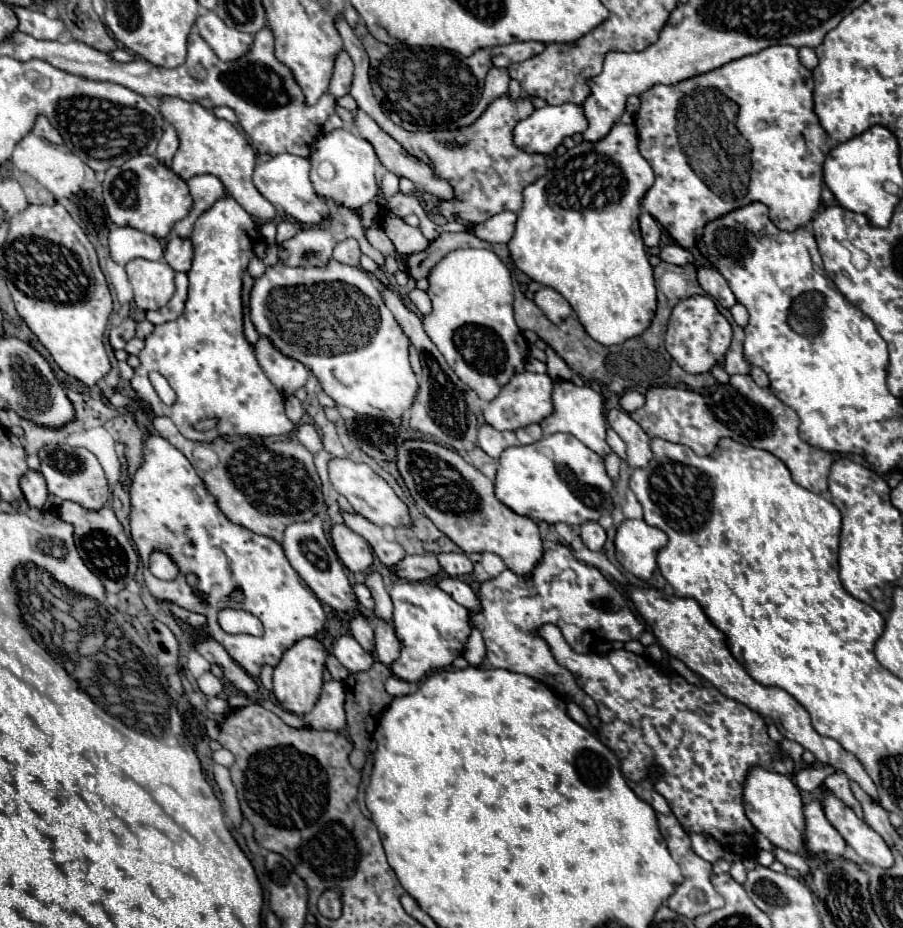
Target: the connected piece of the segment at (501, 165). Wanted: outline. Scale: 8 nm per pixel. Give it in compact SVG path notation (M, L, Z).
M343 17L337 21L337 29L343 37L343 47L351 55L355 63L355 77L351 85L351 95L357 101L357 107L363 109L379 127L383 127L401 147L407 149L409 155L423 153L435 171L437 177L445 179L451 187L455 197L437 201L437 209L445 219L459 217L465 223L483 223L491 215L501 211L519 211L523 205L523 189L525 185L533 183L535 179L543 177L547 173L547 155L541 153L527 153L513 141L513 127L517 121L527 119L535 107L529 97L513 99L509 93L497 97L487 111L467 127L459 129L433 129L433 131L405 131L401 125L395 125L387 113L381 109L379 101L373 97L371 83L369 83L369 57L353 33L353 29L347 25Z

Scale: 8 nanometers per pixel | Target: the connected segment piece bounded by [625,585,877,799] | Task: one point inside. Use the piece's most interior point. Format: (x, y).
(682, 629)

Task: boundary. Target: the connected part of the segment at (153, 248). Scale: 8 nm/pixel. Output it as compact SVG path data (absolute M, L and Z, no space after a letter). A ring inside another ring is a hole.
M113 227L109 233L109 249L119 265L125 265L137 257L159 261L165 253L157 237L133 227Z

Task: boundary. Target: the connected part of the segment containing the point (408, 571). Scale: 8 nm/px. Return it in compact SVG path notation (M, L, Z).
M405 555L395 567L393 573L399 579L407 581L421 581L437 575L441 571L435 555Z

